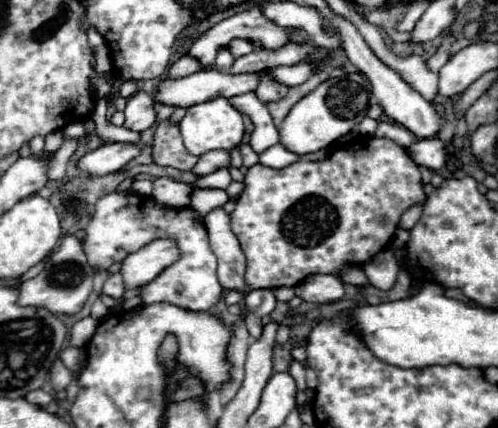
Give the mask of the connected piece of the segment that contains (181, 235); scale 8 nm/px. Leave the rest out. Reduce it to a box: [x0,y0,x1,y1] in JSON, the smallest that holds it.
[83,191,223,311]

